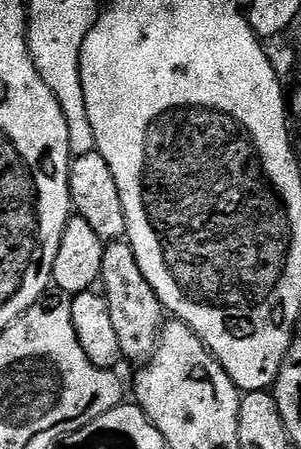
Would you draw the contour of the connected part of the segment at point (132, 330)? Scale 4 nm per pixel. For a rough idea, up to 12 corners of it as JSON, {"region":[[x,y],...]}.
{"region":[[125,239],[106,244],[100,288],[122,360],[145,365],[164,309]]}

